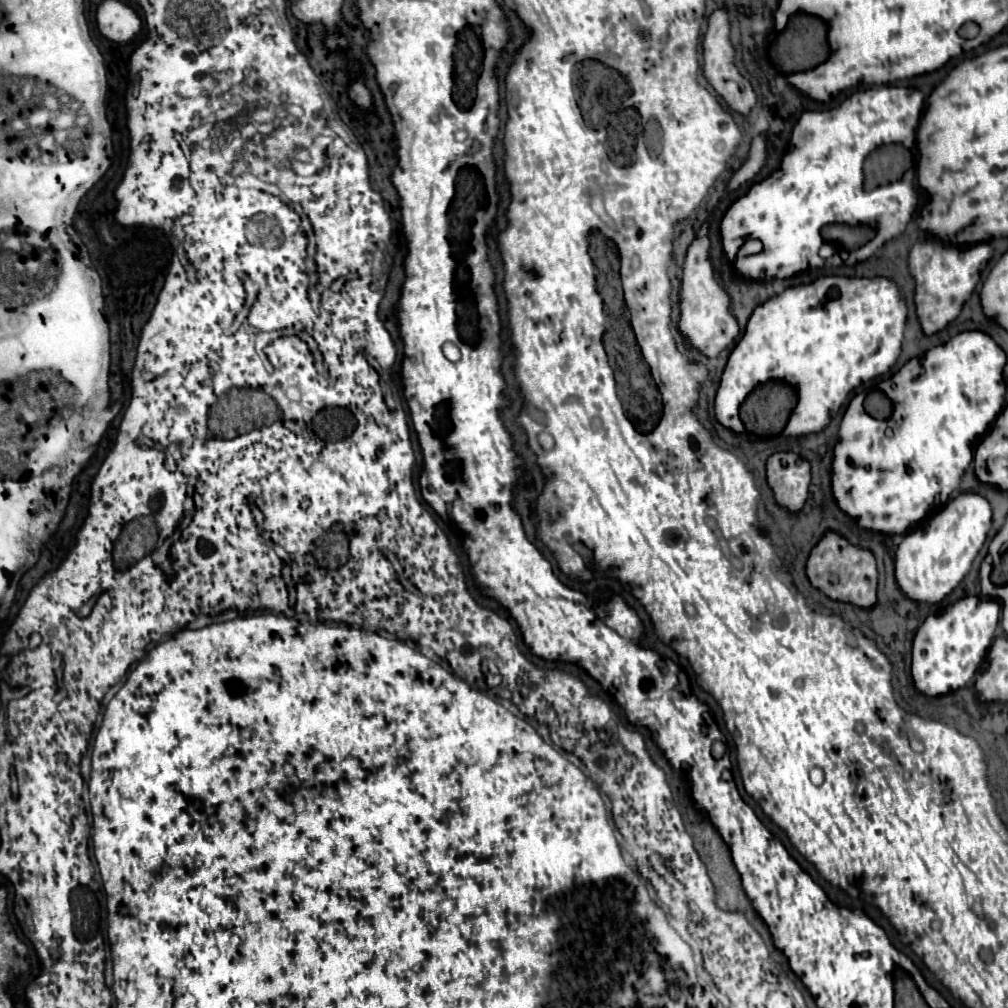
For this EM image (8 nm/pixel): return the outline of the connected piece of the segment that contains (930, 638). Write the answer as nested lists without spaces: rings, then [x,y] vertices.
[[[968,595],[952,603],[940,615],[930,615],[914,637],[912,679],[916,689],[928,697],[936,697],[964,687],[988,653],[998,623],[1000,603],[996,599],[976,595]]]

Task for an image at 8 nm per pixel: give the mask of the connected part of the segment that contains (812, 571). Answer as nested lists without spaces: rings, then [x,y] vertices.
[[[826,531],[822,539],[818,541],[818,545],[812,549],[806,563],[806,575],[810,583],[816,589],[824,591],[830,599],[854,603],[858,607],[872,607],[876,603],[878,569],[876,569],[876,559],[872,551],[852,545],[848,539],[844,539],[836,531]]]

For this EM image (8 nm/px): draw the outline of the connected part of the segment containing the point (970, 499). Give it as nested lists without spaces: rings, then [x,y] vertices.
[[[960,493],[938,513],[906,533],[896,551],[896,581],[902,593],[920,603],[938,603],[960,585],[992,527],[992,505],[980,493]]]

